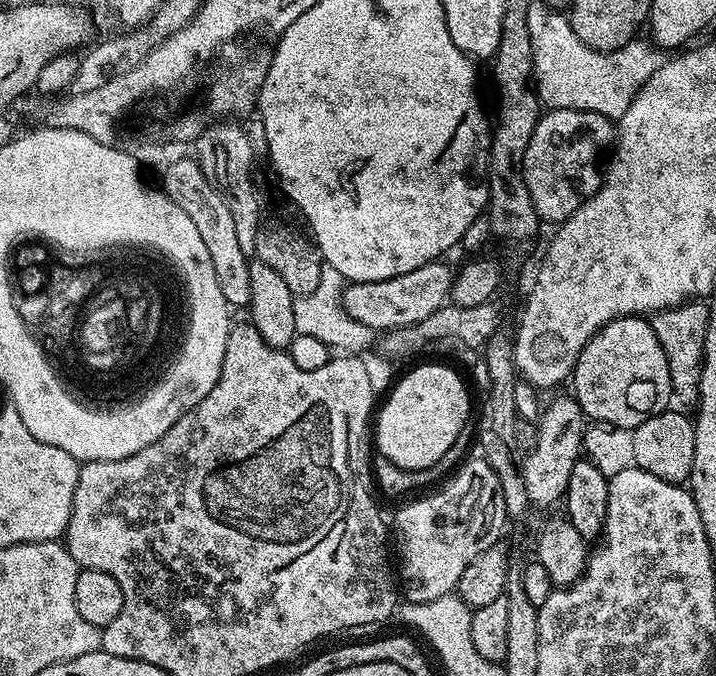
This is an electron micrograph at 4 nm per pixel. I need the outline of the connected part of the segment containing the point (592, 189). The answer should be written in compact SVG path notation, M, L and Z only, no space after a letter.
M553 108L541 115L540 121L534 126L534 134L530 134L530 142L524 155L520 158L520 169L524 175L526 190L534 202L534 210L540 215L541 221L552 223L552 226L563 224L585 199L600 189L601 169L596 169L596 155L607 149L614 140L614 124L602 114L594 114L586 110L566 110Z

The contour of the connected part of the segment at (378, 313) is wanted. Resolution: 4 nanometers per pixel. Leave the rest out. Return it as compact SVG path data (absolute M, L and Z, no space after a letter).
M444 263L418 266L418 270L410 270L410 274L398 274L378 282L349 283L343 295L346 314L376 334L387 334L397 328L412 328L449 303L454 268Z

